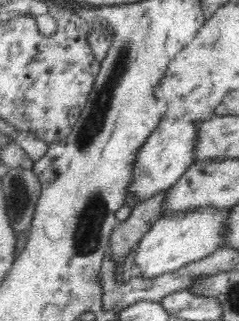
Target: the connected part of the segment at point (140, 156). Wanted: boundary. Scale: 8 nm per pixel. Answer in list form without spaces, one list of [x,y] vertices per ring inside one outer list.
[[[163,117],[158,127],[147,137],[134,160],[134,183],[130,185],[128,199],[135,197],[138,201],[150,199],[154,193],[167,192],[194,163],[199,123],[186,122],[184,119]]]

